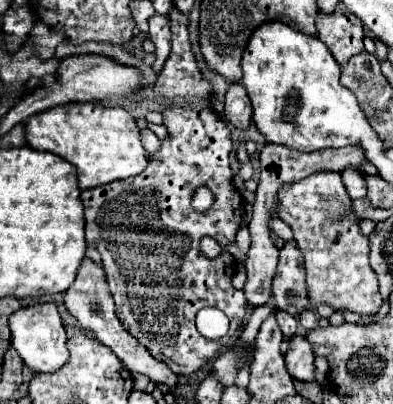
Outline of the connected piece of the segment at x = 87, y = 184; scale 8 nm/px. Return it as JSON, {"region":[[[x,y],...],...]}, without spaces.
{"region":[[[71,102],[33,114],[25,122],[27,146],[51,152],[77,168],[79,188],[95,188],[115,180],[135,176],[145,170],[147,152],[139,140],[139,128],[131,114],[121,106],[105,106],[99,102]]]}

